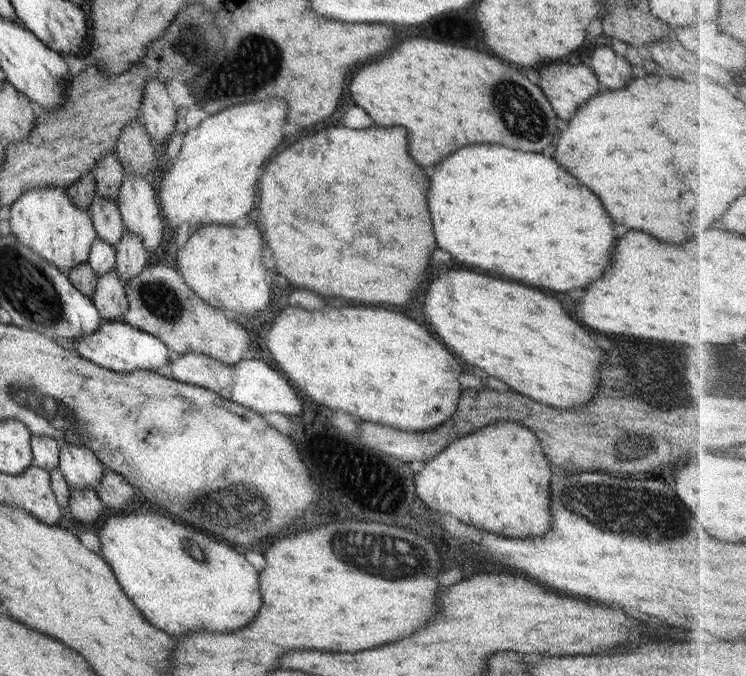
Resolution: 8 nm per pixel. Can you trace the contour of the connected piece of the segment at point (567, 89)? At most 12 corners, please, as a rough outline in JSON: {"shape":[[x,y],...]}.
{"shape":[[588,66],[542,68],[538,86],[558,118],[568,120],[598,94]]}

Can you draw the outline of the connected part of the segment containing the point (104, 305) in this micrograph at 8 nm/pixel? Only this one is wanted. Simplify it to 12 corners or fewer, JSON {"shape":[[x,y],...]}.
{"shape":[[116,269],[98,276],[91,299],[103,320],[124,321],[129,302]]}

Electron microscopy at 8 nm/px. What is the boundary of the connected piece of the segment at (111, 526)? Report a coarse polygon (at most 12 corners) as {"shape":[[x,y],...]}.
{"shape":[[157,510],[97,533],[158,630],[224,632],[262,604],[258,570]]}

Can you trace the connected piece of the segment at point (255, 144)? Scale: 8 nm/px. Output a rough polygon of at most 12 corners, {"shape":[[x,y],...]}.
{"shape":[[230,106],[161,168],[170,228],[254,208],[286,106]]}

